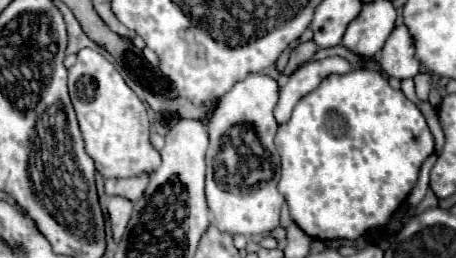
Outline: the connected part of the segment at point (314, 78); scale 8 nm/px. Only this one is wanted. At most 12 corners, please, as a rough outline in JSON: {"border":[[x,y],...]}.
{"border":[[339,56],[311,62],[289,76],[275,106],[277,124],[329,74],[347,74]]}

